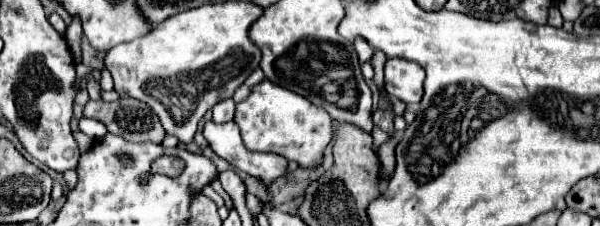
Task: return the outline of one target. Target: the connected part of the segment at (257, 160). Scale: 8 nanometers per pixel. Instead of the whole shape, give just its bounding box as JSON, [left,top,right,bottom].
[203,121,287,183]

